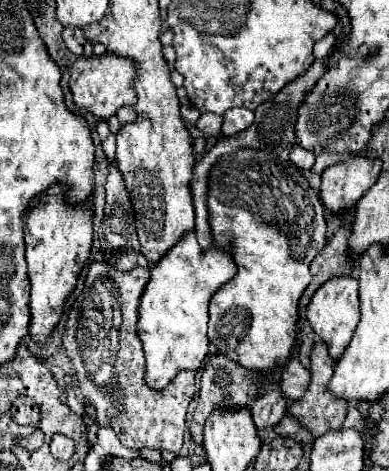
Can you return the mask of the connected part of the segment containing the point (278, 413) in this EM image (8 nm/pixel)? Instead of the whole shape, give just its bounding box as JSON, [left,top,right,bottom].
[250,391,286,431]

